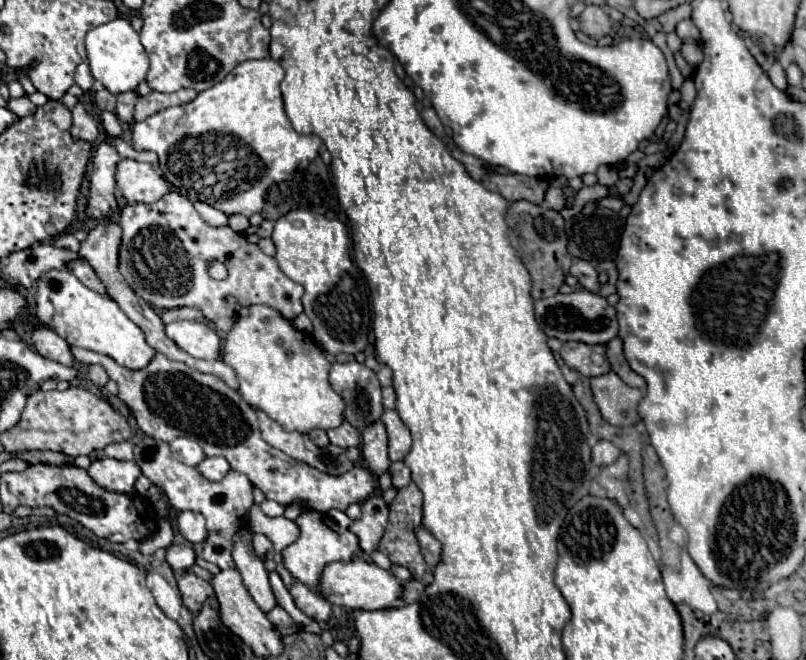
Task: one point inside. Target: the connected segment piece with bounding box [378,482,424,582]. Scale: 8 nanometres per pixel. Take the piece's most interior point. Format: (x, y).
(398, 543)

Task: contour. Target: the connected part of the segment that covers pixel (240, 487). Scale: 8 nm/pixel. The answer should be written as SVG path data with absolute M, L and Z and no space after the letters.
M142 436L138 438L138 442L134 444L134 462L138 464L138 468L142 470L142 474L154 484L158 486L172 508L176 508L178 512L182 510L190 510L190 512L200 512L206 518L206 528L208 528L208 538L204 542L204 550L202 550L202 558L208 562L214 562L218 568L232 568L232 532L236 532L236 528L244 526L246 520L246 512L248 508L254 504L252 502L252 484L250 480L240 474L230 470L228 476L222 482L208 482L204 480L196 468L186 466L184 462L176 460L170 452L170 446L162 440L156 438L148 438Z

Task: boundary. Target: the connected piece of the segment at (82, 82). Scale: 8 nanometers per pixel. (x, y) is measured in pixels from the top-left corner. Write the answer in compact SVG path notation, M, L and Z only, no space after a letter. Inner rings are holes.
M86 62L78 64L76 74L74 74L74 80L76 80L76 84L78 84L80 88L84 88L84 90L90 90L90 88L92 88L94 78L92 78L92 74L90 74L90 66L88 66Z

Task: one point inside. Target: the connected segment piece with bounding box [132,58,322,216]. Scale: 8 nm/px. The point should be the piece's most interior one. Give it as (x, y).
(232, 172)

